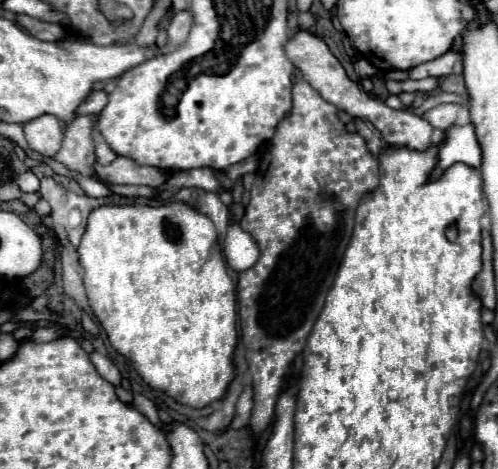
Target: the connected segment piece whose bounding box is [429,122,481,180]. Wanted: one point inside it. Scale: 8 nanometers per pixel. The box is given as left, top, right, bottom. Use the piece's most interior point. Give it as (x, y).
(459, 144)

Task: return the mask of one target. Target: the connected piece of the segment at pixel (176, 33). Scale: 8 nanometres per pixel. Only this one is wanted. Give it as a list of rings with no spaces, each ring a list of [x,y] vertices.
[[[179,12],[169,20],[167,26],[167,44],[181,46],[191,30],[191,12]]]

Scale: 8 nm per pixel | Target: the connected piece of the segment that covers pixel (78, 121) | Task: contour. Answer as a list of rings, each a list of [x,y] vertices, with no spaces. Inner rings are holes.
[[[75,116],[65,126],[65,140],[55,156],[67,168],[81,172],[83,176],[93,174],[95,162],[95,148],[93,148],[93,126],[95,120],[91,116]]]

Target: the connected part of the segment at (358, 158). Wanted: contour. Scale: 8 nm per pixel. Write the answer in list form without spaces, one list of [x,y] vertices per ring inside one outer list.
[[[295,70],[291,112],[277,124],[275,136],[271,138],[269,166],[261,180],[255,180],[251,188],[251,200],[245,206],[245,216],[239,222],[239,226],[255,240],[261,250],[255,266],[239,272],[241,292],[237,282],[241,340],[247,352],[249,372],[253,376],[253,412],[247,428],[255,436],[259,436],[269,426],[283,376],[291,360],[305,348],[307,334],[311,334],[311,326],[323,308],[327,290],[331,288],[343,252],[353,234],[355,210],[363,198],[363,192],[373,192],[377,186],[379,160],[373,158],[365,140],[359,134],[347,132],[345,124],[337,118],[337,108],[325,102],[321,94],[303,80],[301,72]]]

